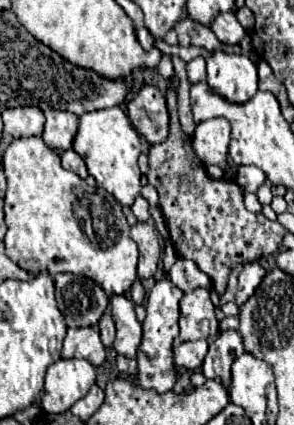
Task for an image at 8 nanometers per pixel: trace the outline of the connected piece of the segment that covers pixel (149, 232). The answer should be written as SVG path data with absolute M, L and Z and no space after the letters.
M136 223L132 227L132 239L138 243L140 259L138 259L138 277L150 279L158 271L160 263L160 239L152 223Z

